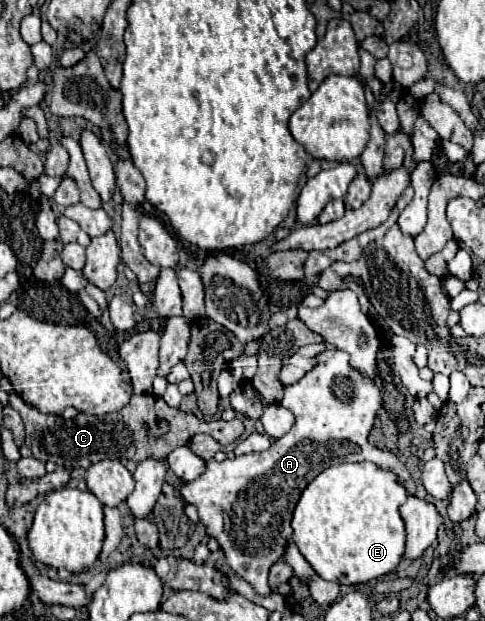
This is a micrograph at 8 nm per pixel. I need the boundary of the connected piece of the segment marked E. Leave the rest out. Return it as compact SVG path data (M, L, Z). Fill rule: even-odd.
M371 461L343 463L319 473L303 491L293 511L293 541L315 569L315 573L327 581L341 585L365 583L389 575L399 565L405 551L405 523L401 521L399 507L407 501L409 493L393 471L381 469Z

